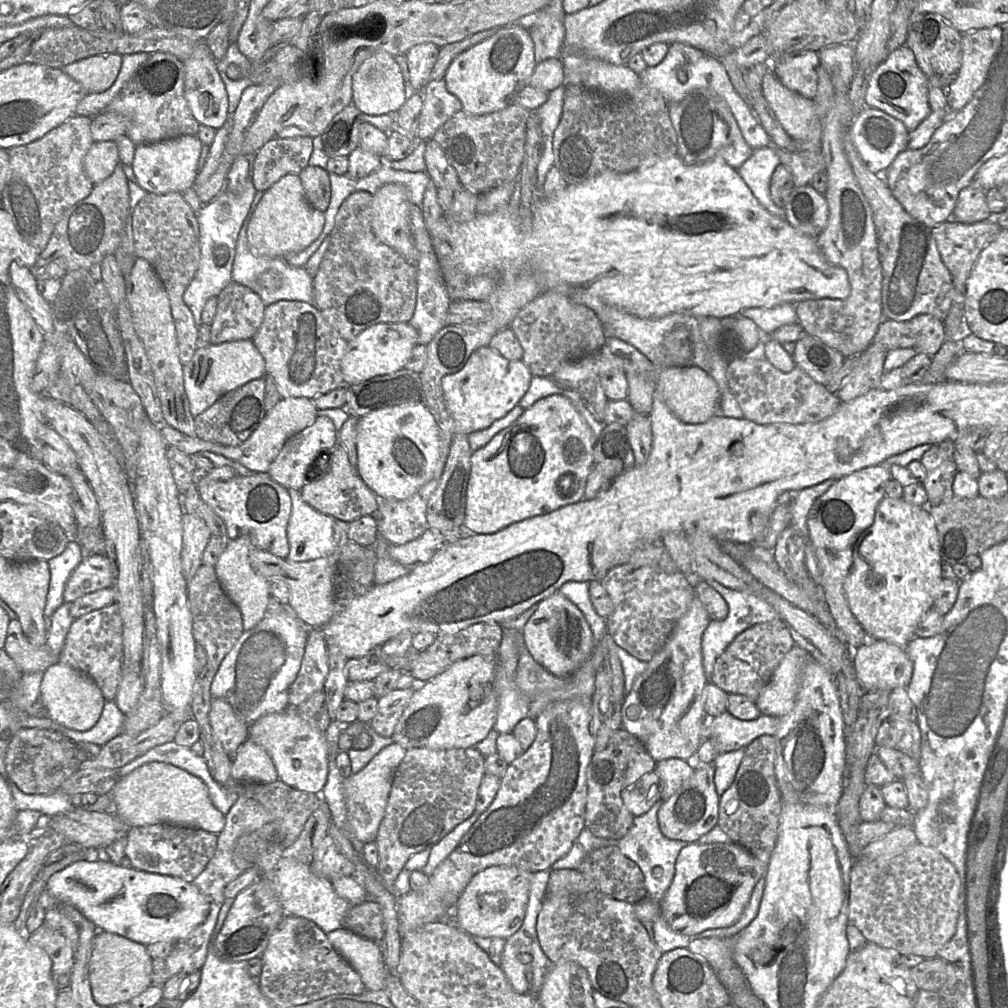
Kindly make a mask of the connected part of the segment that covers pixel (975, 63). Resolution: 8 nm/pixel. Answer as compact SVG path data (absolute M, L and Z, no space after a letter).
M991 27L962 33L962 62L954 82L947 87L946 98L948 111L956 113L962 110L973 98L975 92L984 84L994 57L1001 48L1003 30Z

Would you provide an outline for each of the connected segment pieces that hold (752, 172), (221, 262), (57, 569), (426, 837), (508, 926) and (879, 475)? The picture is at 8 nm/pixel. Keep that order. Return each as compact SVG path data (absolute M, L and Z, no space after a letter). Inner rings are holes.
M769 147L753 149L751 156L739 167L737 171L760 204L772 215L786 219L783 207L776 205L770 196L770 181L775 168L781 163L776 151Z
M251 178L247 181L241 194L235 195L227 189L223 189L214 200L204 203L201 209L196 212L200 232L200 260L198 269L183 294L183 301L193 314L198 334L206 302L211 297L218 297L224 287L232 282L238 236L256 192ZM228 209L230 209L230 216L223 219L222 214L226 214Z
M75 538L67 544L61 554L48 560L50 582L43 612L45 617L51 617L64 603L63 595L66 583L84 555L83 547L78 539Z
M474 746L470 748L407 750L393 774L391 791L375 843L378 848L376 875L386 889L394 887L395 880L405 863L414 854L438 843L459 824L472 816L476 808L478 790L485 776L486 757Z
M491 866L475 874L459 896L453 913L455 924L468 935L507 939L522 925L528 902L531 872L514 866Z
M875 465L855 471L834 482L826 492L814 501L808 513L808 540L814 548L818 560L821 572L820 588L825 592L823 594L824 601L837 627L842 632L848 649L851 650L856 650L862 645L865 645L870 638L850 610L844 594L843 583L852 567L854 544L859 535L874 522L876 508L880 501L886 496L886 486L891 478L892 475L889 467L885 465Z

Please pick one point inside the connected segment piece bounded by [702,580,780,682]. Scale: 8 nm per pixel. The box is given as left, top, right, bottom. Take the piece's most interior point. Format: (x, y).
(745, 609)

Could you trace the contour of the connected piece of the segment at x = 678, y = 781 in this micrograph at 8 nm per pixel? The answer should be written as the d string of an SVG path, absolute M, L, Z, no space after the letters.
M677 758L664 759L656 762L654 772L662 786L662 800L673 796L682 784L693 774L693 769L686 760Z

